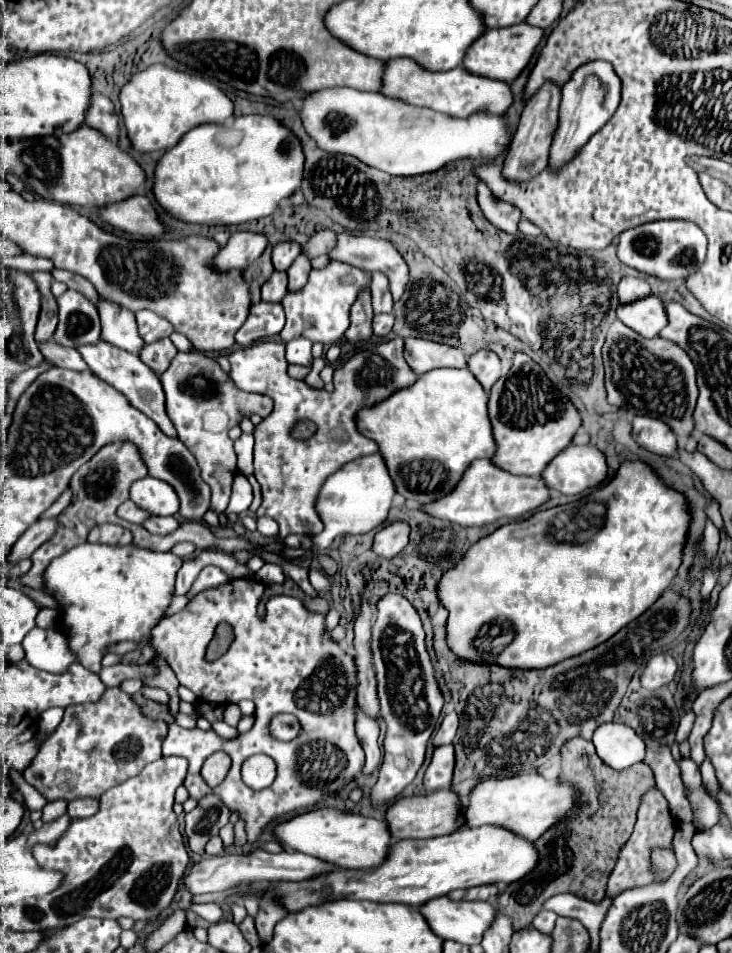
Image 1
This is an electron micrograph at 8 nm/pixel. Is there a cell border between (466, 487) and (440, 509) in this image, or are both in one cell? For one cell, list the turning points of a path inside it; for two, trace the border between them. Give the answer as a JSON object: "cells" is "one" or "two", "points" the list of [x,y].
{"cells":"one","points":[[456,503]]}

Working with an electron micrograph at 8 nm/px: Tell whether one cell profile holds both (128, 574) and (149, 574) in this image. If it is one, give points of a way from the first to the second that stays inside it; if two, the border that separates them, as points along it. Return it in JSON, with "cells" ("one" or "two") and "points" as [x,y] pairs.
{"cells":"one","points":[[139,574]]}

